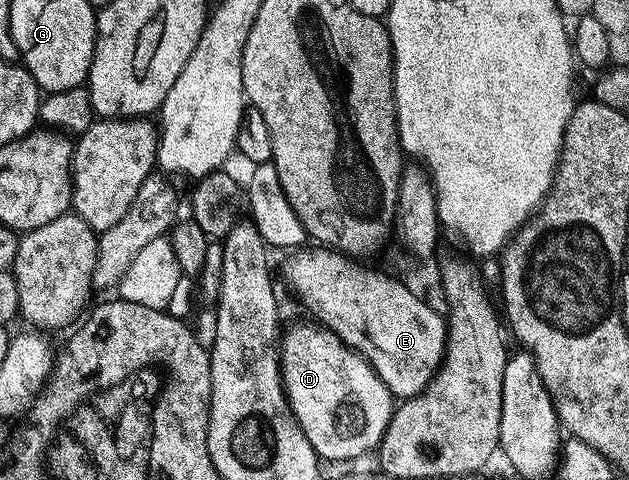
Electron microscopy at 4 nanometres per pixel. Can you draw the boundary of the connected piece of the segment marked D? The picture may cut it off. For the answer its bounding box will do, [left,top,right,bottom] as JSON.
[279,323,395,461]

